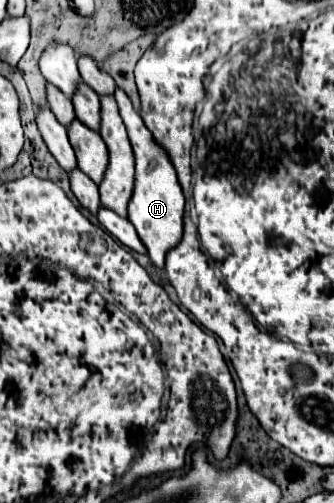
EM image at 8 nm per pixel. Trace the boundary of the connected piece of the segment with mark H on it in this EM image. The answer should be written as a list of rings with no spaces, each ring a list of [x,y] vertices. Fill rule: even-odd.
[[[116,89],[114,99],[120,107],[120,117],[128,129],[128,137],[130,137],[134,157],[136,157],[136,183],[134,183],[134,195],[132,195],[130,207],[128,207],[128,219],[134,223],[142,243],[148,249],[152,263],[158,269],[162,269],[166,253],[172,247],[176,247],[176,243],[180,243],[180,239],[182,239],[182,227],[184,227],[184,223],[182,223],[182,217],[184,217],[182,187],[178,183],[176,169],[172,165],[168,153],[164,151],[162,145],[158,145],[154,141],[154,137],[146,129],[142,117],[134,111],[128,95],[122,93],[120,89]]]

